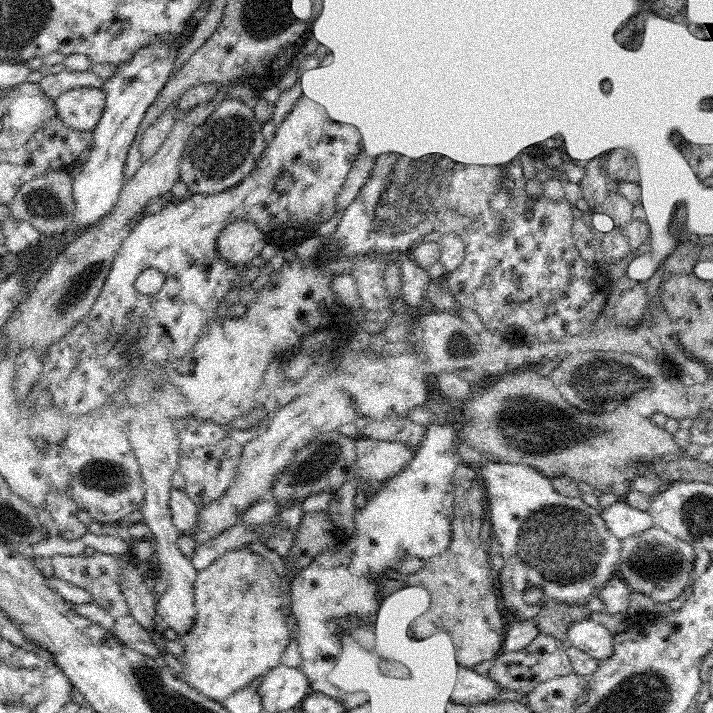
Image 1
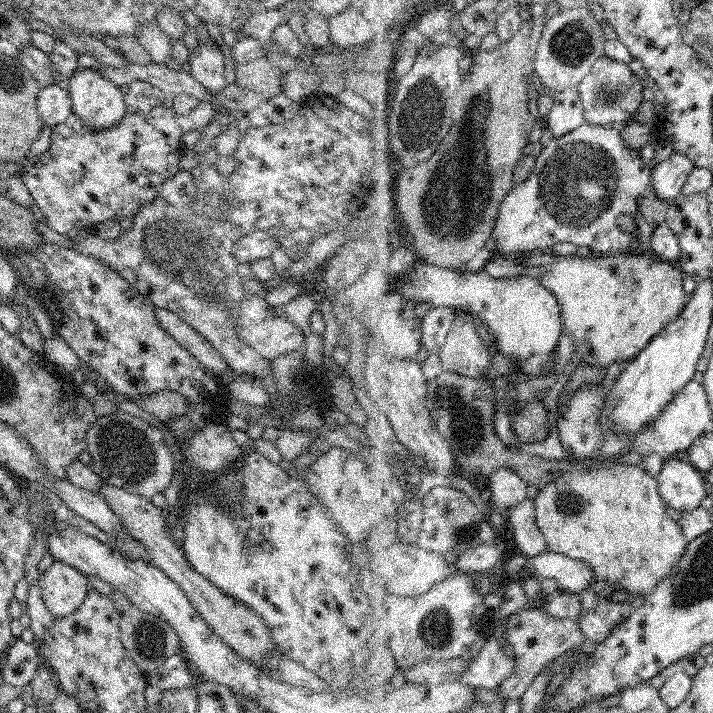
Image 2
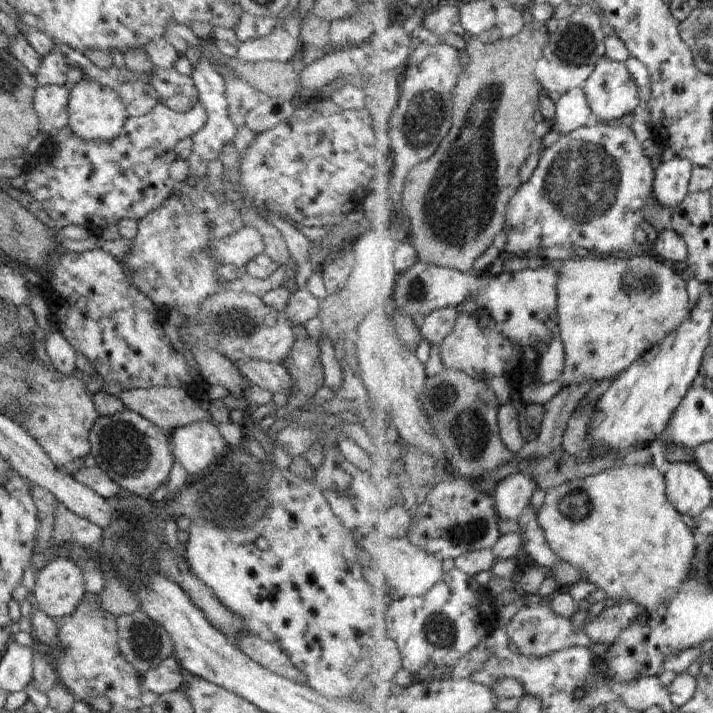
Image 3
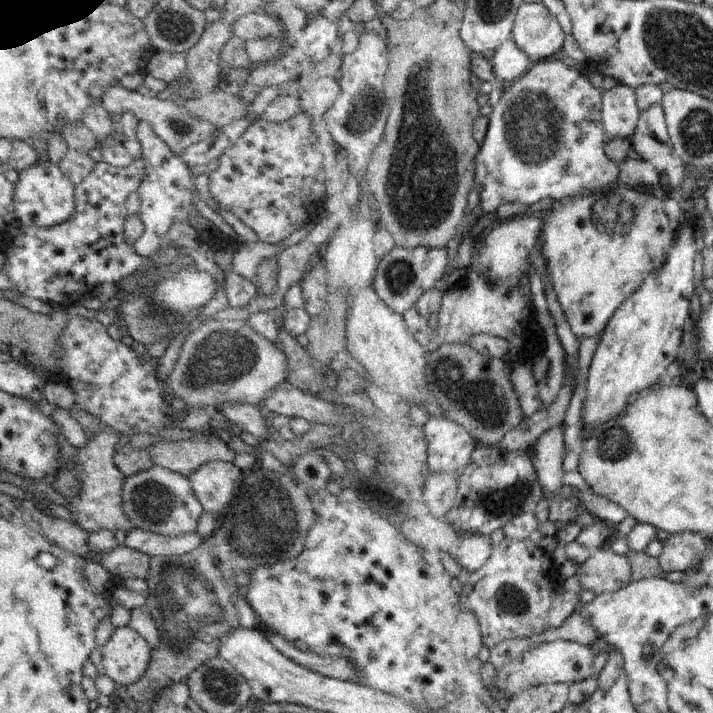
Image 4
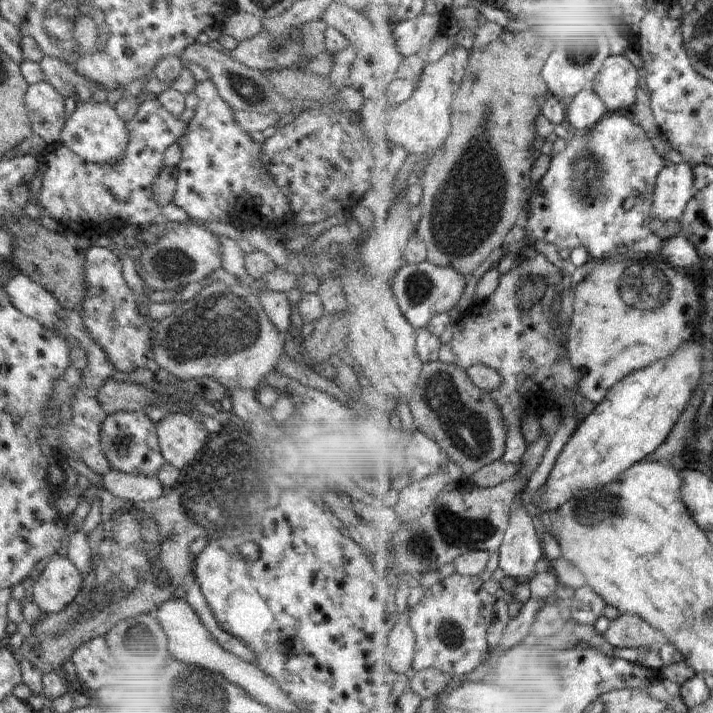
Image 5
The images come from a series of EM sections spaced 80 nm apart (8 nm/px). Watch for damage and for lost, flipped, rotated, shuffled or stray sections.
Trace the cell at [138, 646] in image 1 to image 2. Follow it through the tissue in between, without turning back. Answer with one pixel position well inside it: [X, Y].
[598, 625]

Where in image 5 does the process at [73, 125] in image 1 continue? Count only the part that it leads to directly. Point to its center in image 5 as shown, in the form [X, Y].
[60, 583]

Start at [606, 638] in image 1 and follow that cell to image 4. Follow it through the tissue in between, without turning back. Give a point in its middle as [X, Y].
[622, 110]

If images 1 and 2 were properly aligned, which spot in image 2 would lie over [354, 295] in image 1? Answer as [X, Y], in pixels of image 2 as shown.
[295, 349]

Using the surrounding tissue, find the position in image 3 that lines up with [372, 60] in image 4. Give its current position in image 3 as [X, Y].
[446, 73]

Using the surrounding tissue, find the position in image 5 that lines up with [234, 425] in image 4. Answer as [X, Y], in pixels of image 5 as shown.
[221, 392]

